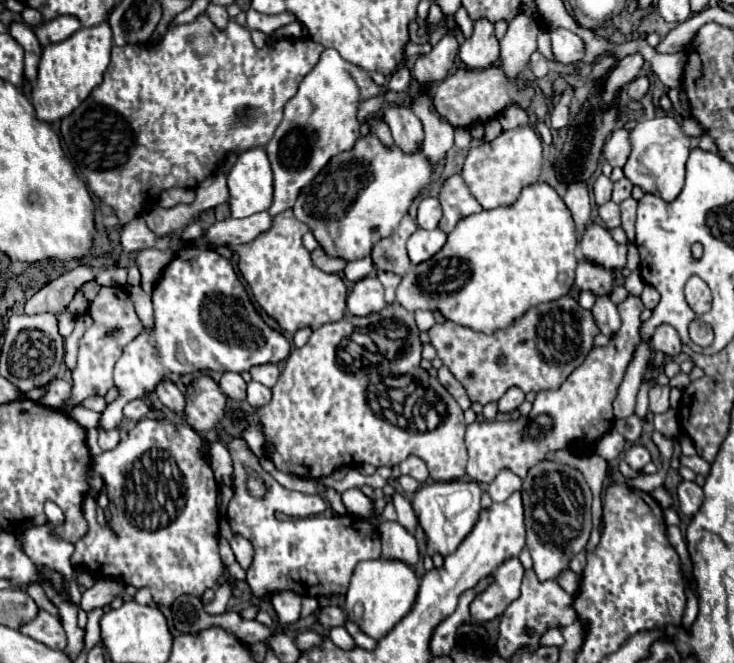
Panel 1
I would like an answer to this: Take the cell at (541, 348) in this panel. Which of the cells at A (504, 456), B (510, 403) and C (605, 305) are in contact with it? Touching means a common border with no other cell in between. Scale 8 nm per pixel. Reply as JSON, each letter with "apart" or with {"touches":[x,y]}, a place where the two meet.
{"A":{"touches":[569,374]},"B":{"touches":[510,387]},"C":{"touches":[595,321]}}

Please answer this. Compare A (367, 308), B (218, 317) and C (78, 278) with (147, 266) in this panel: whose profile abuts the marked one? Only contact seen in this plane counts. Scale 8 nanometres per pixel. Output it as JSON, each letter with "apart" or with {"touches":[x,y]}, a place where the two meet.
{"A":"apart","B":{"touches":[158,278]},"C":"apart"}

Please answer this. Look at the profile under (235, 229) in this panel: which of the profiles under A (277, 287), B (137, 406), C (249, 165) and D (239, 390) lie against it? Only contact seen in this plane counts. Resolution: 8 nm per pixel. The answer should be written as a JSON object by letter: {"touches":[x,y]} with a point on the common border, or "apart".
{"A":{"touches":[255,238]},"B":"apart","C":{"touches":[247,216]},"D":"apart"}

